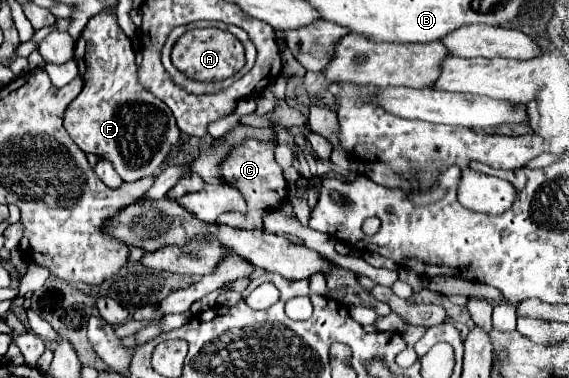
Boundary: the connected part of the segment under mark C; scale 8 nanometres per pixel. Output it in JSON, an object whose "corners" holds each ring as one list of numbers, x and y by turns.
{"corners":[[277,133,269,141,259,141,259,139,251,137,231,149,227,159,223,161,221,179,243,195,249,211,247,211,247,215,237,213,237,211,223,213,217,217,217,221,215,221,217,225,229,225,229,227,237,227,237,229,263,229,265,213,281,207,287,201,289,189,287,189,287,181,283,177,283,169,275,161,275,147,277,147]]}

